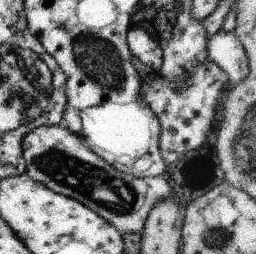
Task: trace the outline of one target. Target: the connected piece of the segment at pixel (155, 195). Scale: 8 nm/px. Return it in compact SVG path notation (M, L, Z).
M64 125L39 126L25 135L22 139L22 154L26 161L26 174L36 182L42 183L45 187L52 189L55 193L80 201L83 205L91 208L103 219L112 223L122 234L142 233L146 224L149 212L164 198L173 195L173 189L167 183L167 176L153 176L138 178L111 167L104 159L99 159L94 151L91 151L87 144L79 139L75 132L72 132Z

